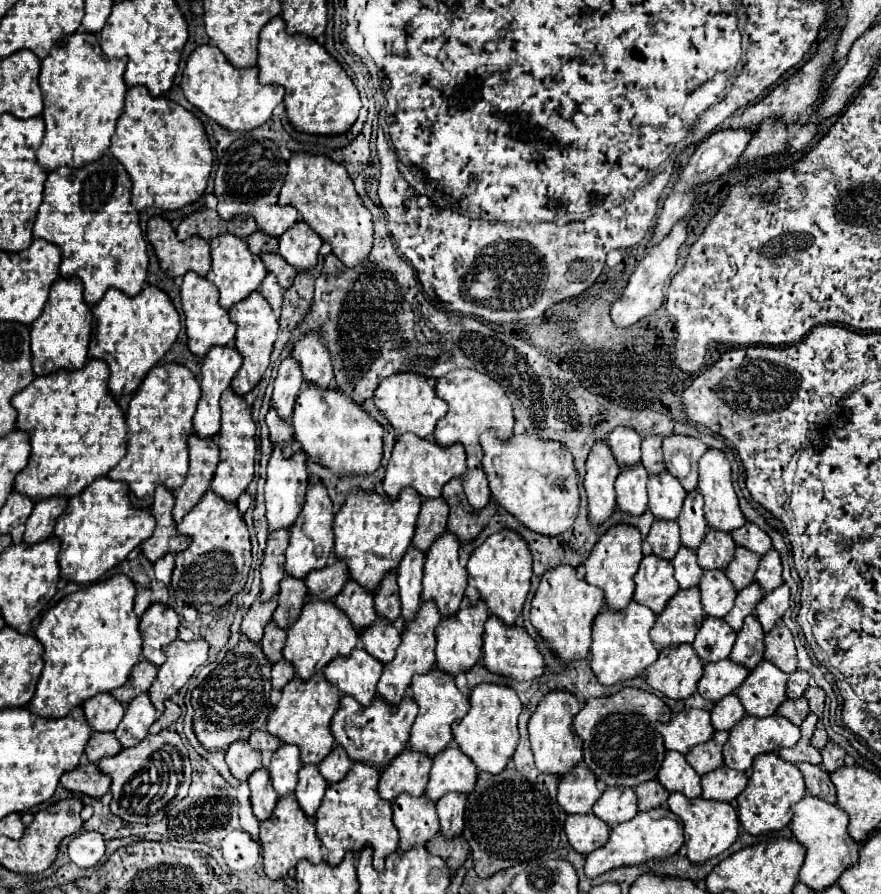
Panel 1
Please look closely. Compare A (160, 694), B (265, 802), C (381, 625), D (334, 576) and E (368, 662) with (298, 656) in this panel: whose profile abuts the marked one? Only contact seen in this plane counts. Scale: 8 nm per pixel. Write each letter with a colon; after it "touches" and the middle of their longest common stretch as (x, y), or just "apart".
A: apart
B: apart
C: touches (358, 638)
D: touches (321, 598)
E: touches (340, 657)

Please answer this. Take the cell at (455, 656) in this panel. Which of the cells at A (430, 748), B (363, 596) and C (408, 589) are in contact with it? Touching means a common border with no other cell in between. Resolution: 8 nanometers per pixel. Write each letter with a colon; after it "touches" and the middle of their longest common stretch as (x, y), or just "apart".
A: touches (445, 671)
B: apart
C: apart

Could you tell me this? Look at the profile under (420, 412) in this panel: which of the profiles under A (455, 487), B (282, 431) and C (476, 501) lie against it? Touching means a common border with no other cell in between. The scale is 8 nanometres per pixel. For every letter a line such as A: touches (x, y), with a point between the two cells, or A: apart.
A: apart
B: apart
C: touches (444, 413)

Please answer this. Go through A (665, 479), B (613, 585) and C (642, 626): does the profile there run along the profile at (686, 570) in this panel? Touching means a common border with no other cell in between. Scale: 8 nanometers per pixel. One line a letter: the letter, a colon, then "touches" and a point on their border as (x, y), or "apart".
A: apart
B: apart
C: apart

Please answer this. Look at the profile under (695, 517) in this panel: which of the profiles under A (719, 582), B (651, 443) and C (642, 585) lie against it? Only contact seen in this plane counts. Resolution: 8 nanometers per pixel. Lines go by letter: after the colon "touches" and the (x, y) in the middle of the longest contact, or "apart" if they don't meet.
A: apart
B: apart
C: apart

